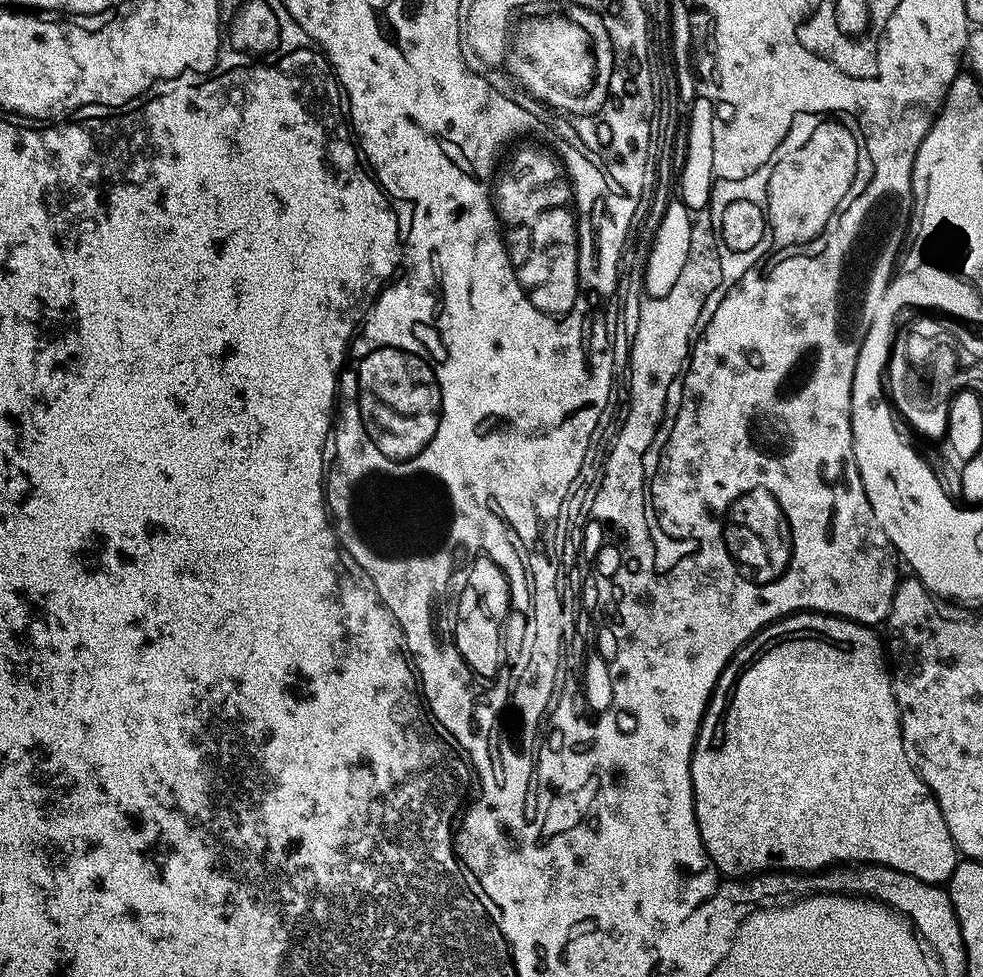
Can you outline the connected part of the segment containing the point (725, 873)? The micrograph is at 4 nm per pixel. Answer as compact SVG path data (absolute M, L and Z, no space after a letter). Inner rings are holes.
M797 614L787 617L770 627L759 632L751 642L732 659L728 669L722 674L718 682L716 692L712 696L712 701L708 703L708 712L704 716L704 725L700 727L700 737L696 743L696 753L692 755L692 781L694 782L694 794L696 795L696 817L698 826L702 834L702 842L706 846L708 856L716 864L716 869L721 877L727 878L732 882L740 882L745 878L755 878L765 874L775 874L786 872L789 874L819 874L833 866L875 866L877 868L889 868L895 872L906 874L910 878L918 878L918 882L926 882L937 886L944 886L951 881L954 870L962 862L959 850L956 848L954 838L950 834L950 826L946 826L946 818L938 806L932 791L924 785L923 778L916 773L916 768L906 758L906 746L902 738L902 718L898 710L898 702L894 694L892 685L892 674L890 671L890 660L886 655L886 644L883 639L875 636L871 627L863 624L856 624L852 620L841 620L839 616L822 616L819 614Z

